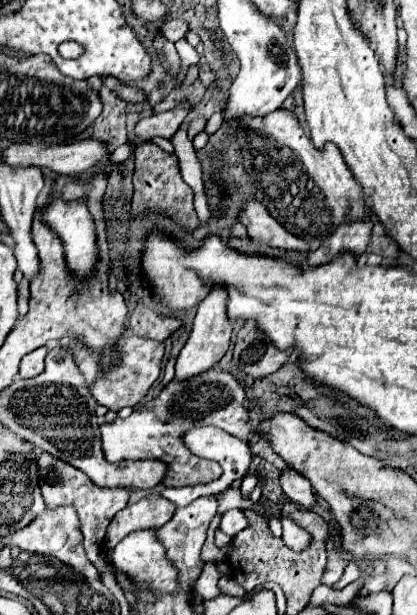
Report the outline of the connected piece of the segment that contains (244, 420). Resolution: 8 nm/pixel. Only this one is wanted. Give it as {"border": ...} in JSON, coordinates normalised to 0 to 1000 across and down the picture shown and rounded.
{"border":[[[499,602],[475,615],[456,615],[446,621],[412,618],[374,647],[331,660],[307,680],[278,680],[273,686],[240,689],[245,728],[259,751],[283,751],[297,741],[331,745],[379,745],[403,754],[403,771],[393,777],[398,790],[465,790],[499,787],[528,777],[532,761],[508,748],[484,748],[441,725],[436,709],[460,693],[523,693],[547,706],[600,715],[614,706],[609,693],[595,693],[595,670],[585,663],[585,631],[552,605]]]}

